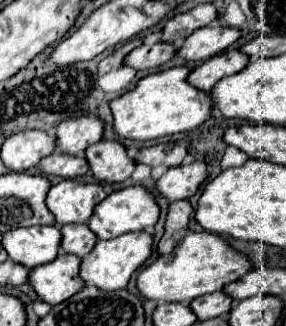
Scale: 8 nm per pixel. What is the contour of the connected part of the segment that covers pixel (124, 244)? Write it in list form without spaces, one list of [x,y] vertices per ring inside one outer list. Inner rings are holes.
[[[128,232],[112,240],[100,240],[88,258],[82,260],[80,276],[86,284],[94,284],[100,290],[120,290],[128,286],[130,276],[152,256],[154,238],[148,232]]]

